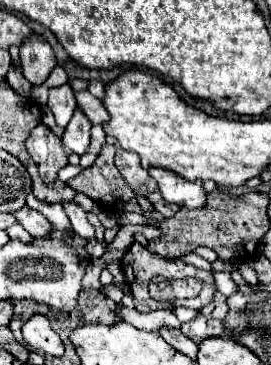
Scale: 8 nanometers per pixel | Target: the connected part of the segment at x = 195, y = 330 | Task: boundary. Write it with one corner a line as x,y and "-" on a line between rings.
197,314
193,320
181,324
181,332
191,338
193,342
203,342
205,338
213,338
213,336
225,336
225,326
221,320
209,320
201,314

